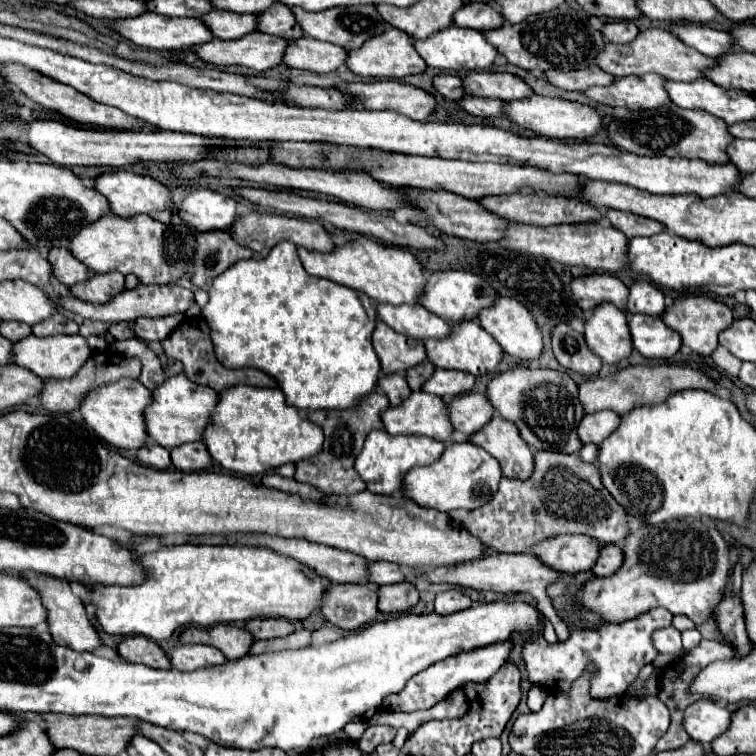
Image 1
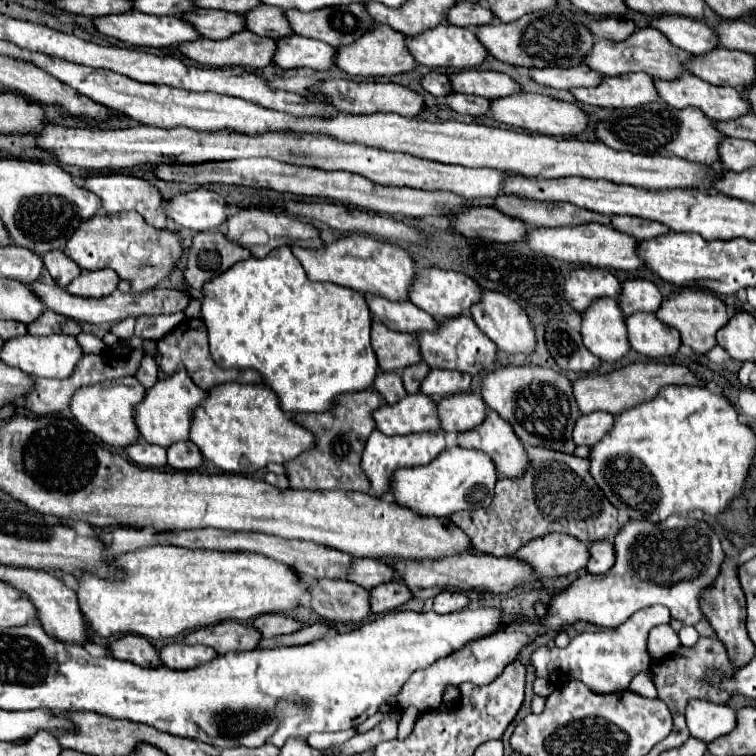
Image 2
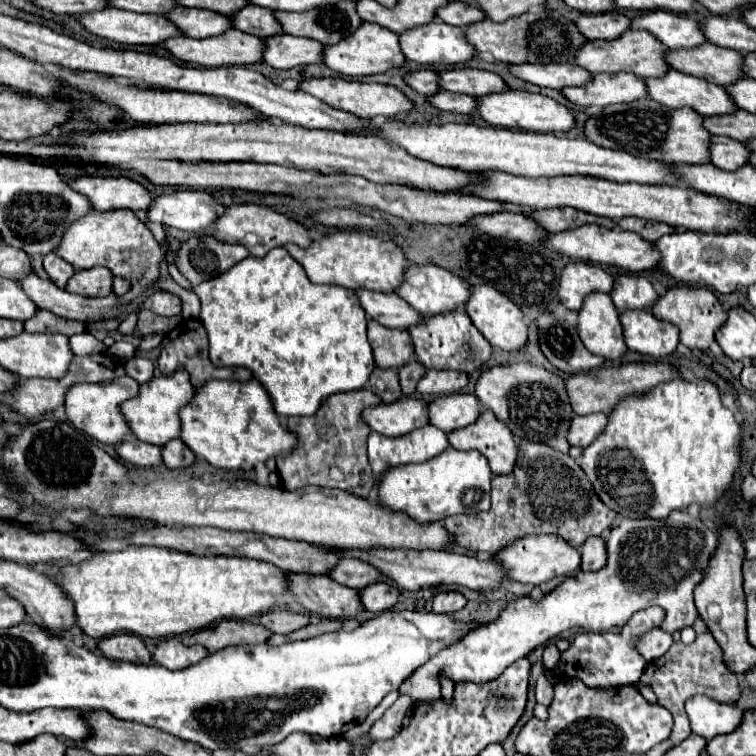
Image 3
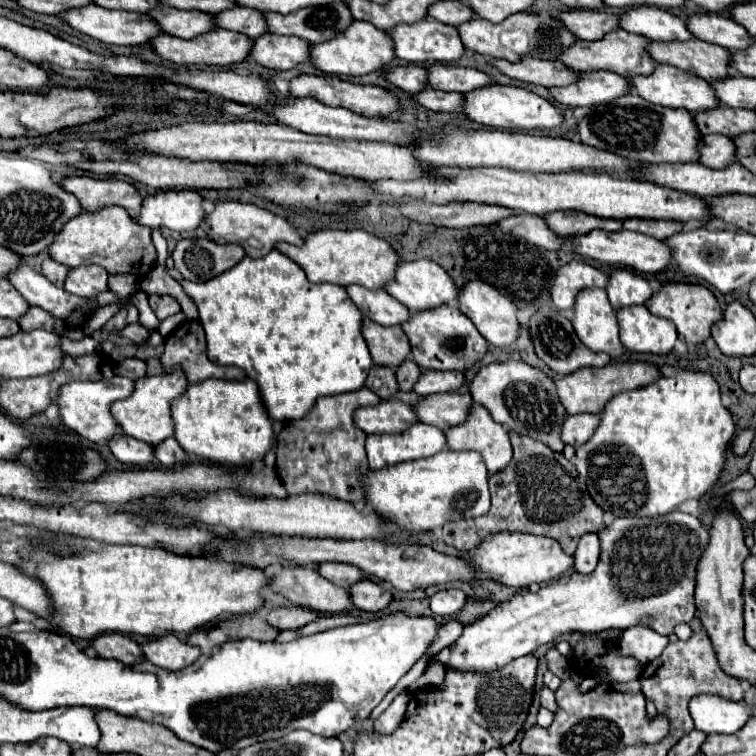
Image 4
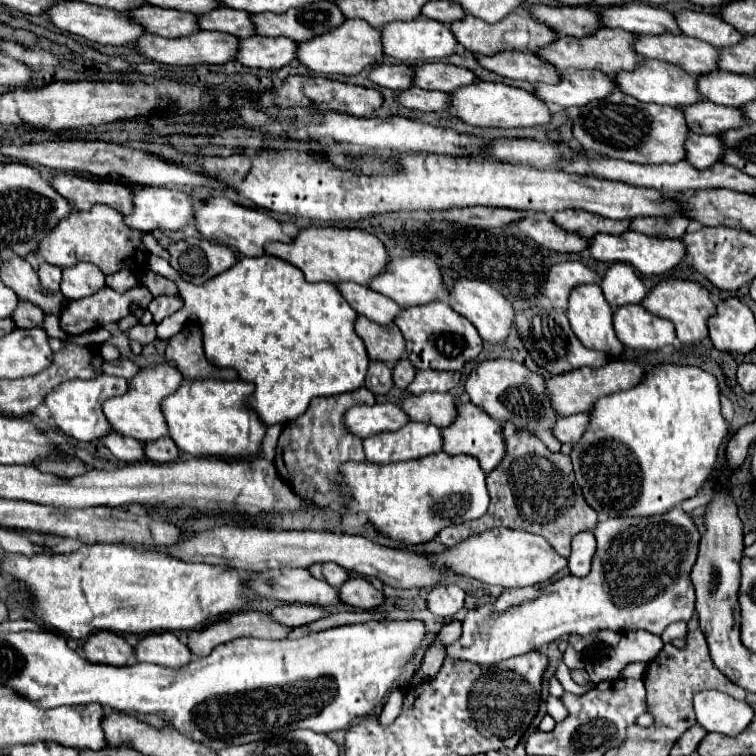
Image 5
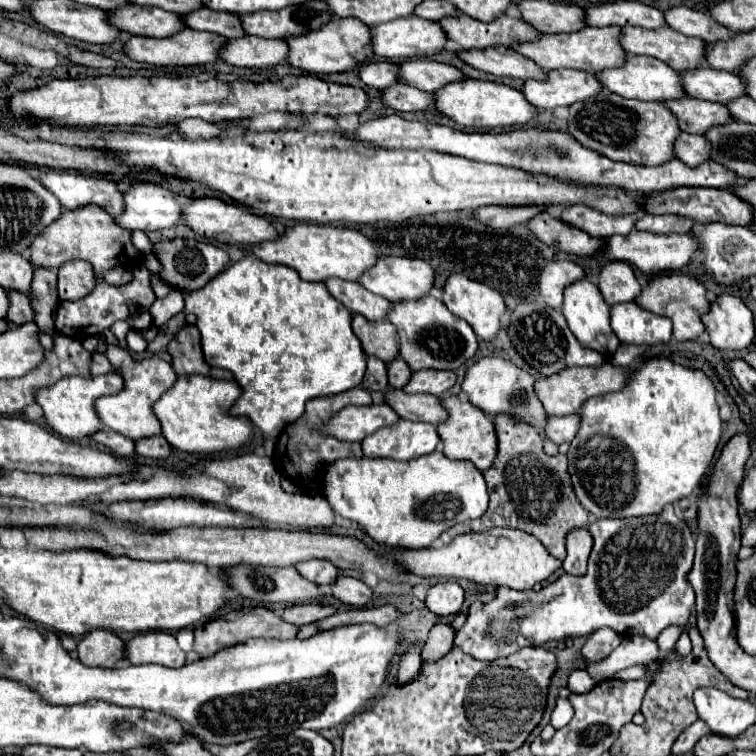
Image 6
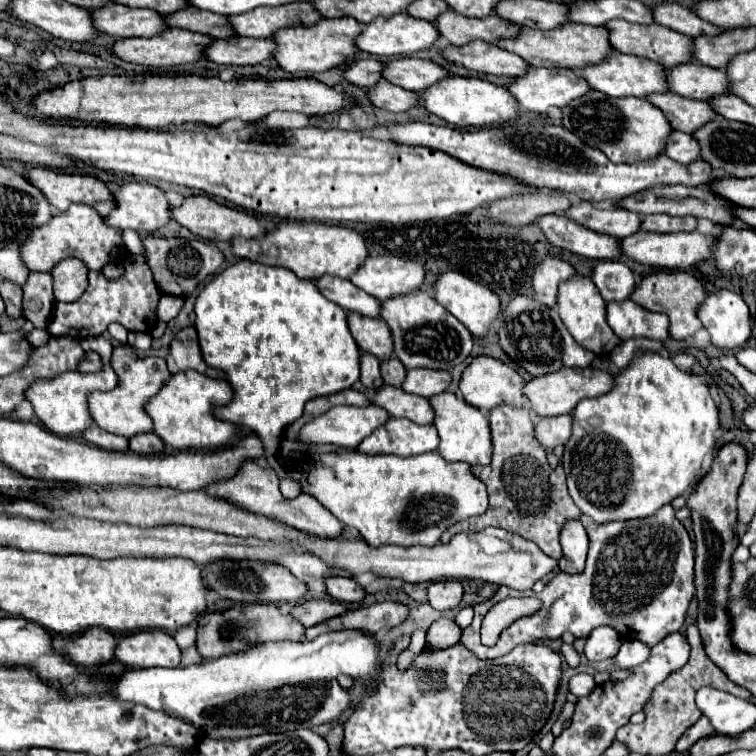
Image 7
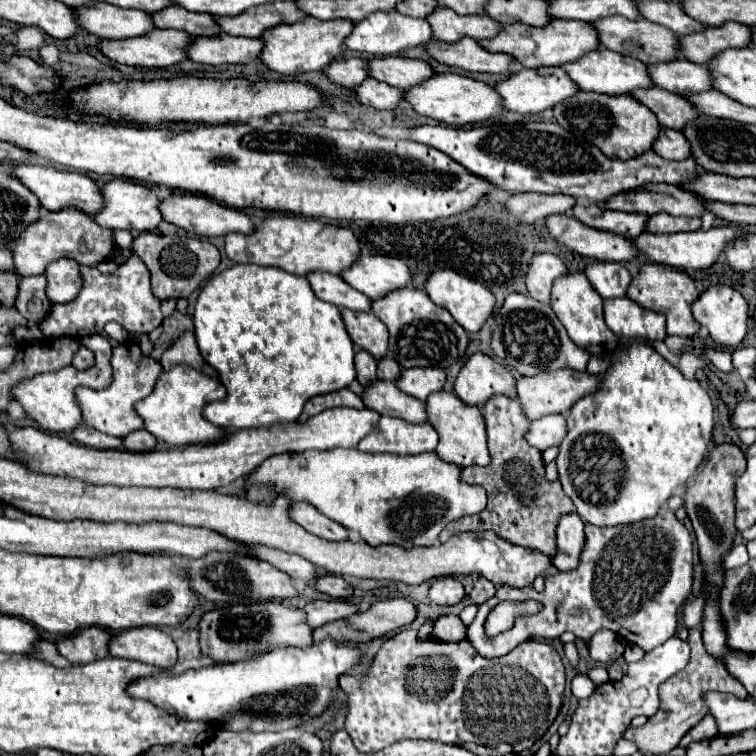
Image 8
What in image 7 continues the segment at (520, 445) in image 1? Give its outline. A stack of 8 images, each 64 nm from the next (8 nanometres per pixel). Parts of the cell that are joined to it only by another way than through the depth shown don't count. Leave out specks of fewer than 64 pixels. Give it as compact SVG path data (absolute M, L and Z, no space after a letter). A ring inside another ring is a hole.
M442 392L430 398L432 410L434 410L434 426L440 434L440 446L438 452L448 462L466 462L466 464L490 464L492 458L492 440L490 440L490 428L488 418L482 410L466 404L462 398L450 392Z

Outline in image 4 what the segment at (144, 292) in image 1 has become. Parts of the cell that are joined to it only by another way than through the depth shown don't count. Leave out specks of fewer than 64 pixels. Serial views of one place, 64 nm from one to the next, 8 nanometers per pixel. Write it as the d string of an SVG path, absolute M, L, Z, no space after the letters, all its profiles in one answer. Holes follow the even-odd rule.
M20 262L18 268L8 272L6 280L24 296L30 306L40 306L60 320L68 318L80 306L90 304L90 300L86 298L78 298L64 292L62 288L56 288L42 274L34 272L26 262ZM158 294L150 296L150 308L154 310L154 314L160 320L164 320L164 318L180 312L180 304L172 296L158 296Z

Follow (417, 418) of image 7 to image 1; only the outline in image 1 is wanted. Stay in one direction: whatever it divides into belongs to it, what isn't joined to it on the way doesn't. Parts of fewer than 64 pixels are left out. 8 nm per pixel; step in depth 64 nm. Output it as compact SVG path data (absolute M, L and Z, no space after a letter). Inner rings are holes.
M460 394L448 404L448 418L454 426L454 430L470 436L484 428L494 414L492 404L488 404L488 398L484 394Z

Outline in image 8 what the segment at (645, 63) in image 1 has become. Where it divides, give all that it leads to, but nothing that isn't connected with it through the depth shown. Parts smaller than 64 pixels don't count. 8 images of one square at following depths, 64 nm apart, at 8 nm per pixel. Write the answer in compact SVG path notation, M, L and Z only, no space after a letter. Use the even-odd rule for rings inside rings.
M550 20L546 26L528 26L528 24L504 24L502 30L488 40L478 40L478 44L488 52L502 52L512 56L524 68L542 68L542 66L560 66L572 60L578 60L582 54L596 50L600 46L596 30L590 24L580 20Z

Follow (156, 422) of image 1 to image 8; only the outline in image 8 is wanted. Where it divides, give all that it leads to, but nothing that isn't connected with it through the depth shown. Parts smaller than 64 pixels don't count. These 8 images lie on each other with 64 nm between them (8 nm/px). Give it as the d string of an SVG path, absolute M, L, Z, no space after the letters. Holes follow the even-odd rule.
M128 338L112 350L112 382L104 390L76 390L76 402L82 410L82 420L86 426L106 432L116 438L124 438L126 434L144 428L144 422L136 416L134 404L152 392L154 382L158 380L162 366L158 360L144 356L138 342Z

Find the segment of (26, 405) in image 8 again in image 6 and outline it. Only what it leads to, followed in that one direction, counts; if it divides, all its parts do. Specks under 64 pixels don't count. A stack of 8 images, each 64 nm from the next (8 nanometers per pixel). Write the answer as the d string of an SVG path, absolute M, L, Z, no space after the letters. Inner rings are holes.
M92 336L92 338L84 338L82 340L82 346L90 352L106 352L106 342L98 336ZM108 372L108 374L102 374L102 376L90 376L90 378L64 376L56 384L40 388L36 392L36 404L42 408L48 426L56 434L70 438L70 440L82 440L82 438L92 436L102 426L100 418L96 416L96 410L94 410L94 400L104 396L104 394L116 394L122 388L124 388L124 380L116 372Z

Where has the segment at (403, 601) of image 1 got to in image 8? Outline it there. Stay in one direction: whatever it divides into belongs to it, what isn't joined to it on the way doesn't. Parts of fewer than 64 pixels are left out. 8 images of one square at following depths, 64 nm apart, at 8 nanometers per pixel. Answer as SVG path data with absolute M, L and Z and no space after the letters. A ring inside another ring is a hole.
M326 574L326 576L320 576L316 580L316 588L332 598L350 598L354 588L350 584L346 584L344 578L338 578L338 576L332 576L332 574Z

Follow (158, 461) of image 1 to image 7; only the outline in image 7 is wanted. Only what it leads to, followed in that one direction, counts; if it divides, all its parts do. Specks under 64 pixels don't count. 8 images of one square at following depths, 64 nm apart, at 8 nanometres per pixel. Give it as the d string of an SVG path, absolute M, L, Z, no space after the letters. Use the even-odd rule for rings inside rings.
M96 426L86 428L80 436L88 444L94 444L94 446L104 448L104 450L118 450L118 452L126 452L128 450L128 440L126 438L116 436L116 434L110 434L110 432L104 432L104 430L96 428Z

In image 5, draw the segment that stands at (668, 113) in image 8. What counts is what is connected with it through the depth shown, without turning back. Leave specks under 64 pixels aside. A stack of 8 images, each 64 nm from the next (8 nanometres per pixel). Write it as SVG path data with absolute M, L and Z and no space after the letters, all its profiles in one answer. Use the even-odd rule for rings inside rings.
M700 100L698 104L680 108L686 118L686 126L694 134L716 134L728 128L746 124L742 112L732 106L716 106L712 102Z

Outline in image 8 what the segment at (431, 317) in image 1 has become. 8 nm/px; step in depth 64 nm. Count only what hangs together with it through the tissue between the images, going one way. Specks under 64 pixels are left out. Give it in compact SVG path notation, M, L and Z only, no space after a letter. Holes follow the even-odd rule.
M308 272L306 278L308 278L314 294L320 300L330 302L338 308L348 308L348 310L356 310L356 312L366 312L366 310L370 312L370 298L356 292L340 276L328 274L328 272Z

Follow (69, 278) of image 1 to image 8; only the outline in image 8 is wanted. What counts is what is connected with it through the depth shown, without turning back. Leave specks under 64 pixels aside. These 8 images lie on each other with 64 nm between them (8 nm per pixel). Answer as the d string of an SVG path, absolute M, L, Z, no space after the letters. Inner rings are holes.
M34 276L34 278L22 278L18 284L18 296L16 296L16 310L26 318L26 320L36 320L40 322L48 308L50 302L44 298L44 276Z

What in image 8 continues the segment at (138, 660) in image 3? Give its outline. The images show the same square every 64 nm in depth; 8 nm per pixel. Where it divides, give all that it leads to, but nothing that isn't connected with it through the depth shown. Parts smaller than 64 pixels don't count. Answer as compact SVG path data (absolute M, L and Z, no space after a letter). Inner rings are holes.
M92 626L82 628L72 636L60 638L56 648L70 664L88 664L108 656L108 640L110 634L106 630Z

